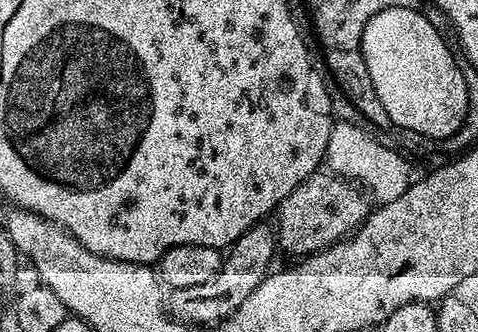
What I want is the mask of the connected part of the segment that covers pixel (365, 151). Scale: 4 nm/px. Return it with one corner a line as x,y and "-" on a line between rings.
334,122
327,141
324,162
332,174
367,189
374,200
377,198
378,204
395,201
395,197
399,197
409,188
409,163
395,148
380,143
375,136
364,131
364,126
361,127
356,127
353,123

